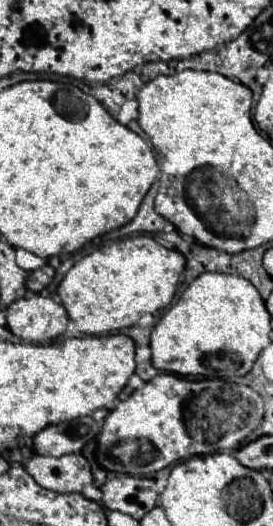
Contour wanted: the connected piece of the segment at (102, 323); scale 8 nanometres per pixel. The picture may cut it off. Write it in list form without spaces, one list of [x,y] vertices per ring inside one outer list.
[[[138,234],[128,236],[116,242],[110,242],[102,250],[94,250],[92,254],[86,254],[80,258],[68,274],[58,284],[58,296],[70,316],[70,320],[76,324],[76,328],[84,334],[110,334],[128,326],[134,326],[142,314],[154,314],[160,308],[168,306],[172,302],[177,290],[180,274],[184,272],[184,256],[172,248],[166,248],[158,244],[154,238]]]

